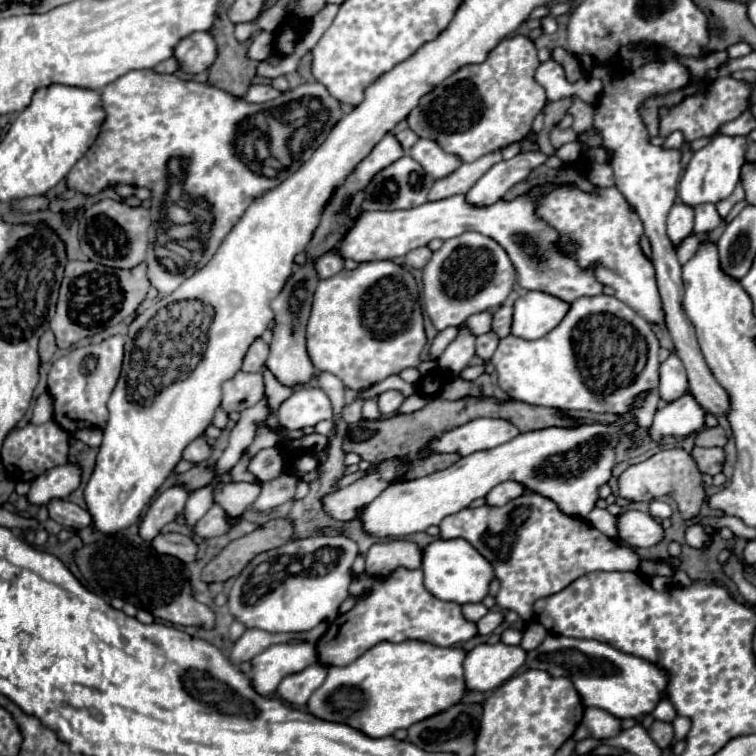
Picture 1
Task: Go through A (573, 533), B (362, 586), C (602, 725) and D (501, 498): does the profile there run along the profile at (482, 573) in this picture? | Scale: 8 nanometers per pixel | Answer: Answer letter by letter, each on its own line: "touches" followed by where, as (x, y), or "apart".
A: touches (475, 548)
B: touches (433, 594)
C: apart
D: apart

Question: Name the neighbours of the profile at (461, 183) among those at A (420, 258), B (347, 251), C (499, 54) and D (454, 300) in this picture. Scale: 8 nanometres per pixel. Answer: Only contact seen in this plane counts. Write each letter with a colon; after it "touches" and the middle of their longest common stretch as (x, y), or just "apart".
A: apart
B: touches (446, 198)
C: touches (481, 156)
D: apart

